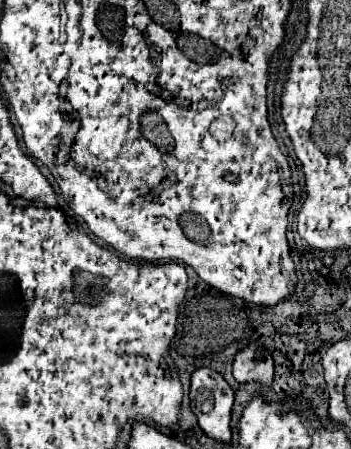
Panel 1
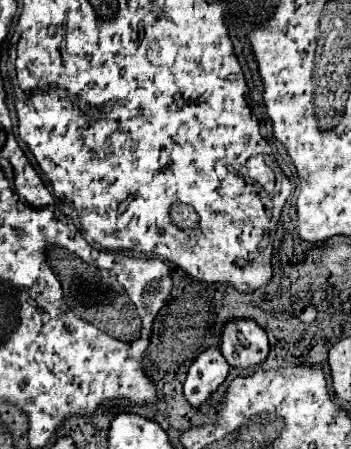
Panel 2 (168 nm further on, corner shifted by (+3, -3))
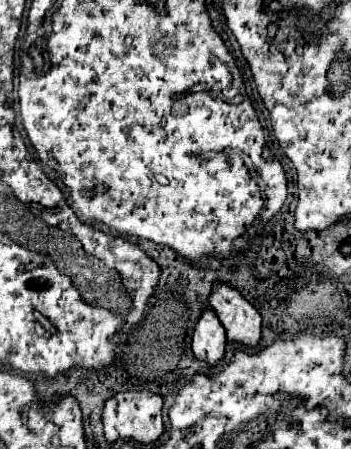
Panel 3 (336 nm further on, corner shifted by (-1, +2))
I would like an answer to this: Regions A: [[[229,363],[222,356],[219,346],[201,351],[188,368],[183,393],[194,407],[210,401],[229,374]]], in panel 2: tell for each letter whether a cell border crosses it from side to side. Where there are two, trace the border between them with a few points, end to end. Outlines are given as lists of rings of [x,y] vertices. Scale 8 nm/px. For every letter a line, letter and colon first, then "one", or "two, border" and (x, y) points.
A: one

